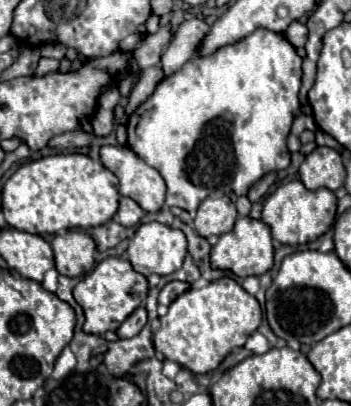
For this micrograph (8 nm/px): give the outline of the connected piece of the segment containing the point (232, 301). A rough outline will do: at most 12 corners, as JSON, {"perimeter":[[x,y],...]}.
{"perimeter":[[224,276],[178,296],[154,348],[204,374],[262,322]]}

